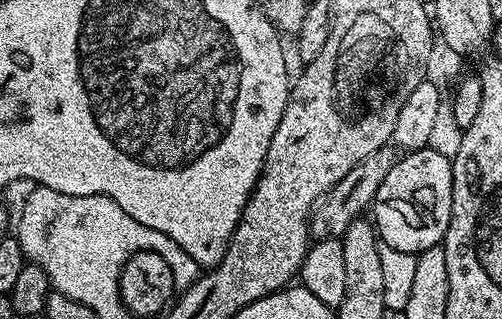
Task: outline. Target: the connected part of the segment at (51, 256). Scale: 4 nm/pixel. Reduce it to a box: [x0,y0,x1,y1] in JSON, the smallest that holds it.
[21,186,201,300]

